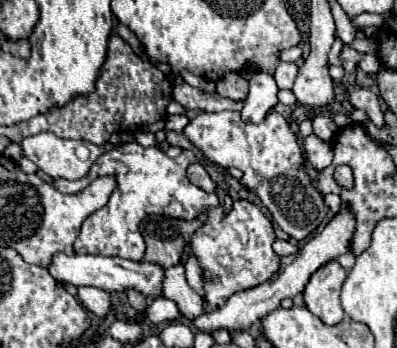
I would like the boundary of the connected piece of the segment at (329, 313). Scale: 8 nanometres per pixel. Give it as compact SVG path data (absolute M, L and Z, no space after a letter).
M330 261L310 277L304 289L306 307L326 325L336 325L344 319L344 309L340 305L340 289L344 279L346 269L338 261Z

